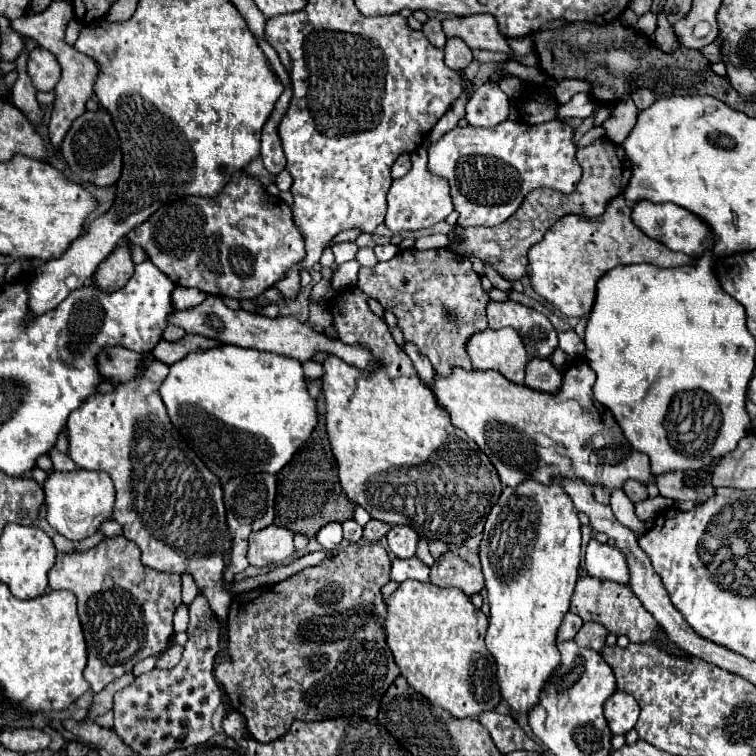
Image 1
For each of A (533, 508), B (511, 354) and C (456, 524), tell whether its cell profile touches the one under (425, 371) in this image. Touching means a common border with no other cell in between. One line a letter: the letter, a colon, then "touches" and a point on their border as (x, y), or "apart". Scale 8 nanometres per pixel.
A: apart
B: apart
C: touches (414, 367)

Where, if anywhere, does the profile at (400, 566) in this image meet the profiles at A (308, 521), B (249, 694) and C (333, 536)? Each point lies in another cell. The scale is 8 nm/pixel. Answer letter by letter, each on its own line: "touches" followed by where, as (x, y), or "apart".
A: apart
B: touches (390, 571)
C: apart

